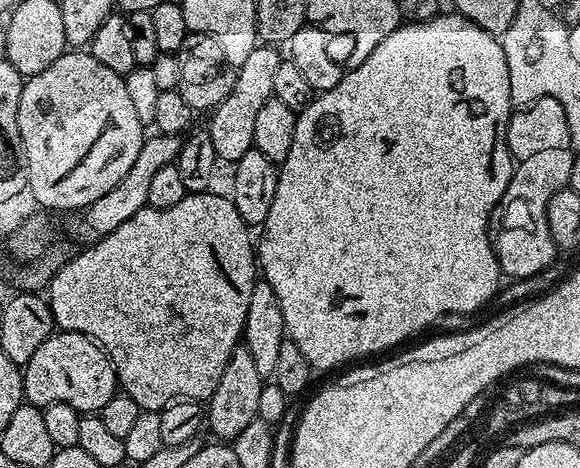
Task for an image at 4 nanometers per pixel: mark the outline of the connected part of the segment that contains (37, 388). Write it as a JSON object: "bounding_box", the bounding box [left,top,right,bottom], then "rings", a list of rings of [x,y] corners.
{"bounding_box":[22,331,117,415],"rings":[[[66,331],[52,332],[49,339],[45,339],[45,343],[41,343],[41,347],[37,347],[37,351],[33,351],[33,359],[29,359],[27,365],[22,366],[23,371],[23,395],[26,404],[38,405],[46,407],[53,403],[69,403],[69,407],[73,407],[80,415],[88,413],[99,413],[105,407],[105,403],[109,403],[109,399],[117,396],[117,378],[115,376],[115,368],[111,366],[111,360],[107,357],[107,352],[99,346],[98,343],[91,340],[91,338],[81,335],[80,333],[68,333]]]}

